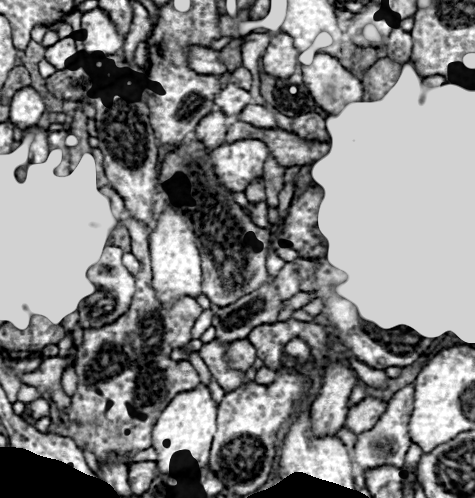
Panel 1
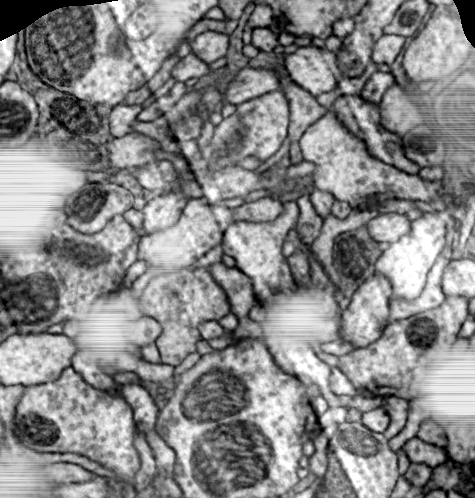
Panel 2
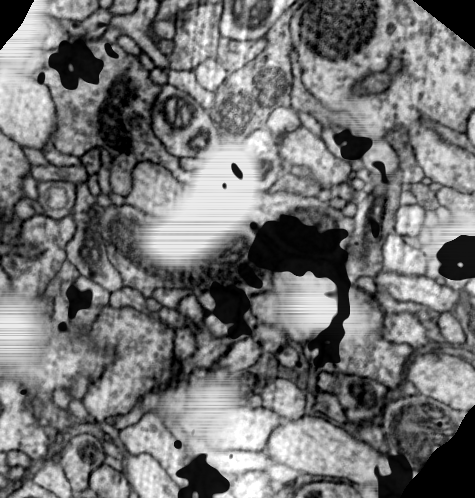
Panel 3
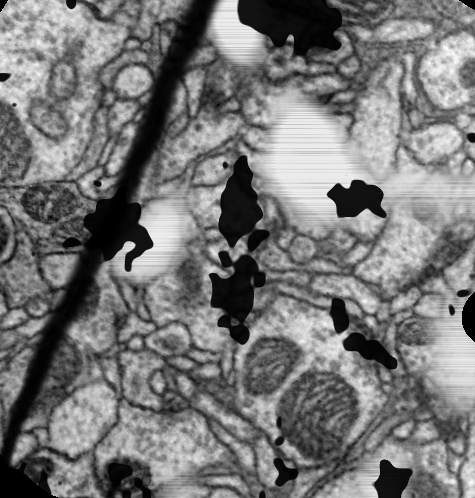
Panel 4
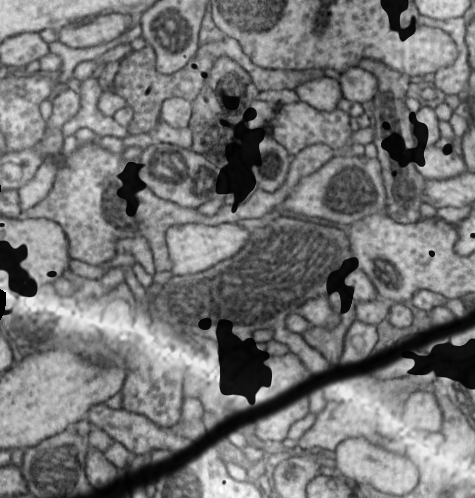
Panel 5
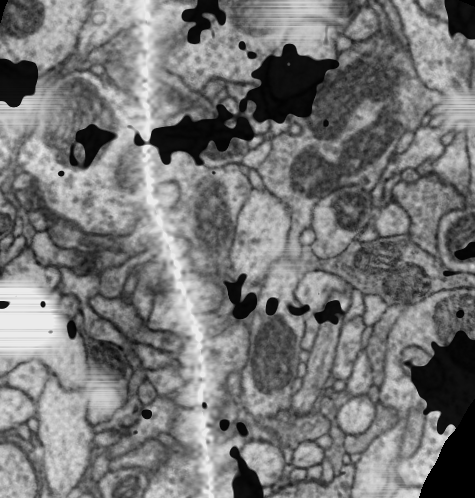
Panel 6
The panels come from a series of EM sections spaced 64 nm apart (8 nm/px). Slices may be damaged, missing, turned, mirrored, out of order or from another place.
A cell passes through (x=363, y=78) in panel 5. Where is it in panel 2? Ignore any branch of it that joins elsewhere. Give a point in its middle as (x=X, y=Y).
(x=210, y=46)

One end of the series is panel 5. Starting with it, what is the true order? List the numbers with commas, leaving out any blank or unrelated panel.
5, 3, 1, 6, 4, 2

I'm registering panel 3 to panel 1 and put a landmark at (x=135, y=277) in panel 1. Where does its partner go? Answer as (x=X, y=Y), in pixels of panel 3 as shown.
(x=182, y=158)

